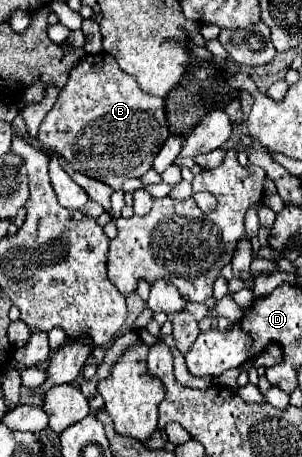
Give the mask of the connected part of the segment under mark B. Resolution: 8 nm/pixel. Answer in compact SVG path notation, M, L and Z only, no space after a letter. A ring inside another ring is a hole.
M105 52L85 56L71 70L69 82L39 128L39 142L45 148L59 152L73 170L105 182L113 190L121 190L127 178L141 178L167 138L163 98L143 92L133 76L121 72Z

